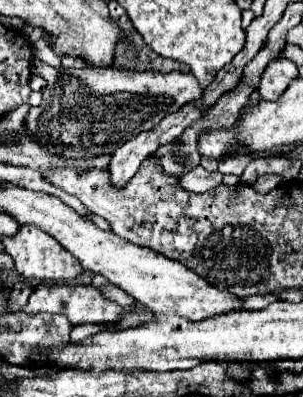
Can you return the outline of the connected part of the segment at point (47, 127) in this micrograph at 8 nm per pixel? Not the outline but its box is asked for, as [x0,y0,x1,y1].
[26,61,202,159]

